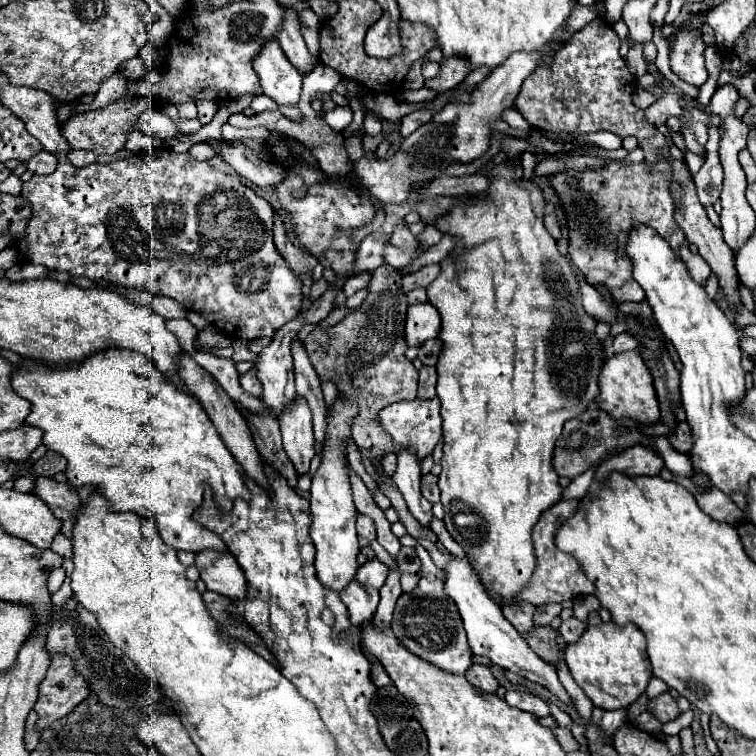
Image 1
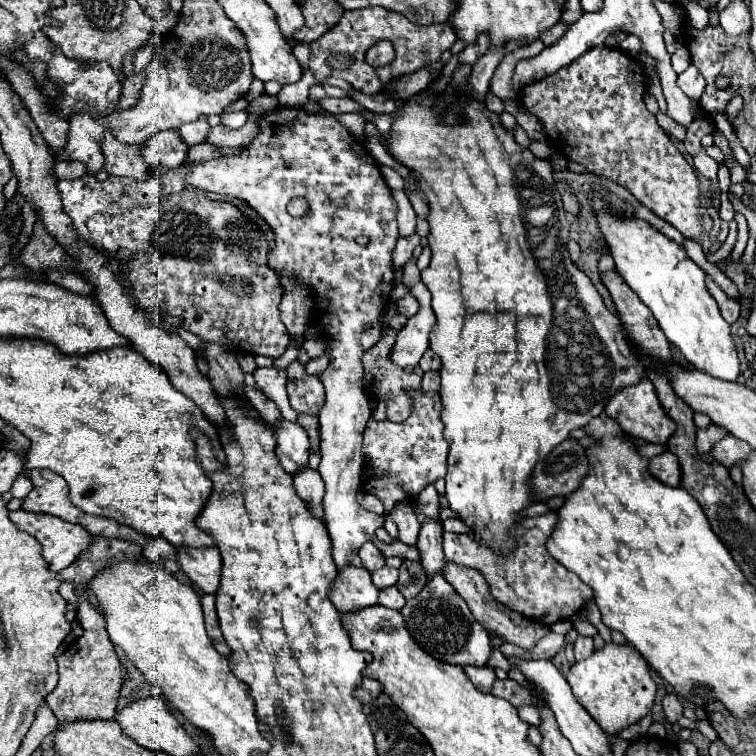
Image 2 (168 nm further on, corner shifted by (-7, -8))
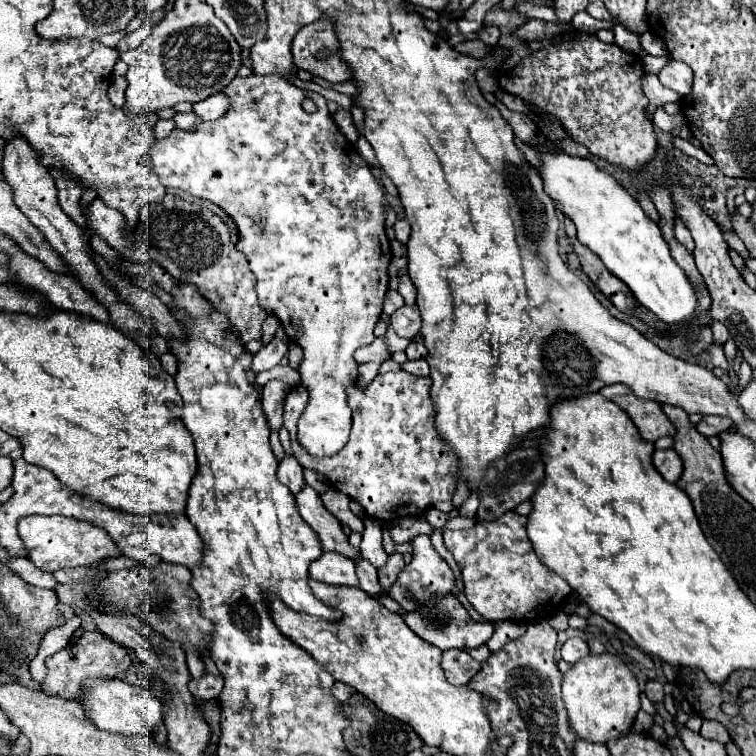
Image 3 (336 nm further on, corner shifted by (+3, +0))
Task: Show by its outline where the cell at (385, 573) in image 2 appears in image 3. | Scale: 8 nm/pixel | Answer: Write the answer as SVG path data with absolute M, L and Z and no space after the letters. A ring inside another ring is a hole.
M364 517L362 519L364 525L366 525L366 531L364 531L364 539L362 539L362 555L376 567L380 569L382 565L386 565L388 561L388 553L384 551L382 547L382 527L380 527L380 521L376 517Z

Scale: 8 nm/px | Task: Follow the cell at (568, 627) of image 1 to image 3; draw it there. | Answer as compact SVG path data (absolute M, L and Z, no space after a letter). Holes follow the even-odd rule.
M574 637L574 639L568 639L568 641L562 645L560 653L562 653L562 659L572 665L572 663L576 663L578 659L586 657L590 651L588 651L588 645L586 645L584 639Z

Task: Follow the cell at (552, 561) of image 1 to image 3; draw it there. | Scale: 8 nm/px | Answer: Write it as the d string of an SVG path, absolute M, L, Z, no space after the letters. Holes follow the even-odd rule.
M516 511L496 521L480 521L472 529L444 531L444 545L454 555L464 577L464 591L470 605L488 621L540 621L556 613L568 595L570 585L548 569L532 549L526 535L526 517Z

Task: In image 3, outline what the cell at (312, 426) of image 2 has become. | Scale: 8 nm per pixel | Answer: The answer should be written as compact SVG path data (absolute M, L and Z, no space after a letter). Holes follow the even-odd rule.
M406 371L378 375L364 391L360 391L358 387L352 385L348 389L348 403L352 407L352 417L354 417L350 441L338 455L326 457L326 459L310 457L302 449L302 445L298 445L298 415L302 415L302 411L306 409L308 391L302 385L296 385L284 401L284 427L290 431L294 457L298 459L298 463L302 467L310 467L310 469L322 473L324 477L328 477L328 481L338 491L342 491L348 497L352 497L354 501L358 501L366 515L376 517L380 521L394 521L398 517L416 515L416 511L422 513L426 507L434 505L436 501L452 499L452 495L456 491L456 481L452 479L456 459L450 451L446 451L446 445L442 443L442 439L438 437L438 433L434 429L434 407L430 401L430 385L432 385L430 377L416 377Z

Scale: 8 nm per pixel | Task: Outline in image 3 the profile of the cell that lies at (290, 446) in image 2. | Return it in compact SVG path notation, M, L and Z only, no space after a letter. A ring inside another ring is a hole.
M284 453L284 457L278 463L278 479L296 495L302 485L304 485L304 477L302 477L302 465L296 461L296 457Z

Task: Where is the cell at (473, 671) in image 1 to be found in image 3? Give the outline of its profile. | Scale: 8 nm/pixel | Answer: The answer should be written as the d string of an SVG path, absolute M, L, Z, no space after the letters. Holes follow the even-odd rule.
M458 649L444 651L442 669L452 685L466 685L478 673L480 667L482 665L476 659L472 659L466 651L458 651Z

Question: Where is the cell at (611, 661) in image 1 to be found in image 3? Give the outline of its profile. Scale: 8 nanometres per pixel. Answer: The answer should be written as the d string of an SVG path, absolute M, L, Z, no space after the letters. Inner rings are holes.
M608 651L602 655L586 655L564 673L562 699L576 733L582 739L594 743L606 743L610 739L626 735L636 713L640 711L640 687L634 673L618 655Z

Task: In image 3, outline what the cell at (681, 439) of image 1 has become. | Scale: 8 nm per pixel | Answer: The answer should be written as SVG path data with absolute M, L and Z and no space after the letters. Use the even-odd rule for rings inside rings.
M702 417L702 421L696 425L698 433L704 435L704 437L714 437L714 435L720 435L724 431L728 431L732 427L732 421L726 419L726 417Z

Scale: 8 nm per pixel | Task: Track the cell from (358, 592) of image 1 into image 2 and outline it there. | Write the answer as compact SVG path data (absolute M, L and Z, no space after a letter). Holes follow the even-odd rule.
M346 565L338 571L328 597L338 611L358 611L378 603L378 589L364 567Z

